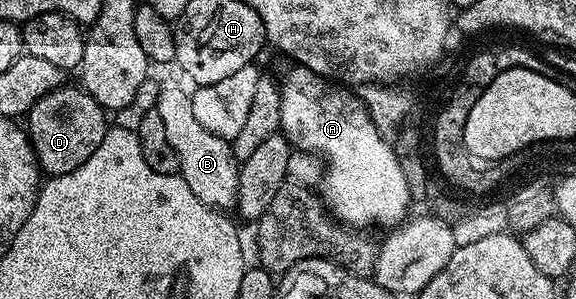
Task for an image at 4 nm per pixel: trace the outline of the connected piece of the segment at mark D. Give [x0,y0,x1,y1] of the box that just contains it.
[25,84,109,178]

